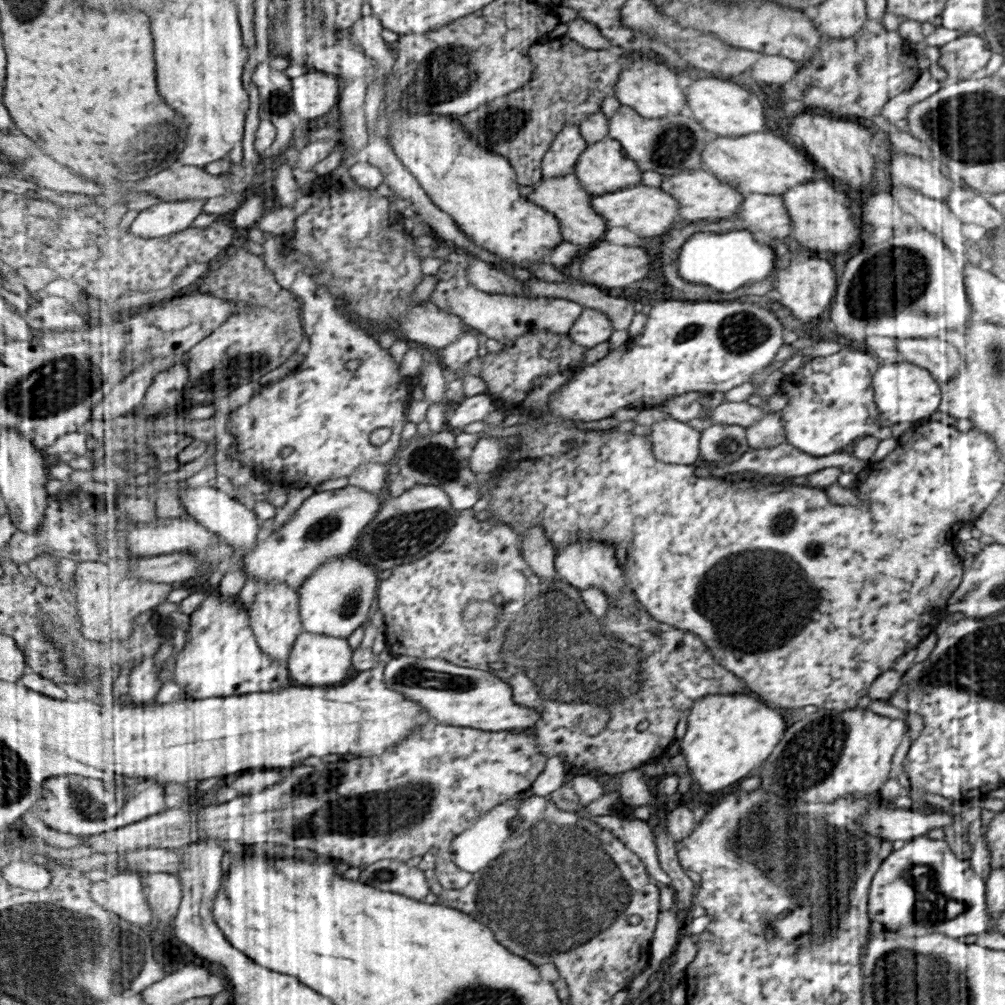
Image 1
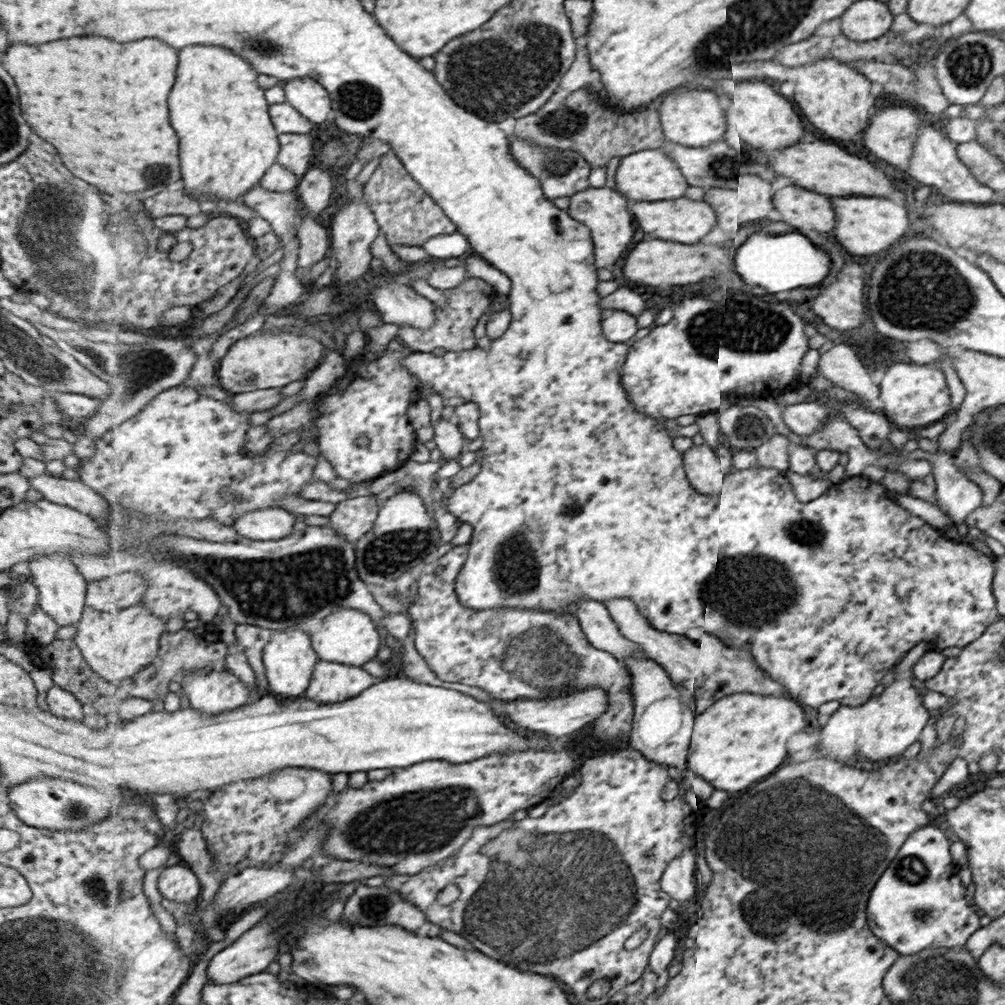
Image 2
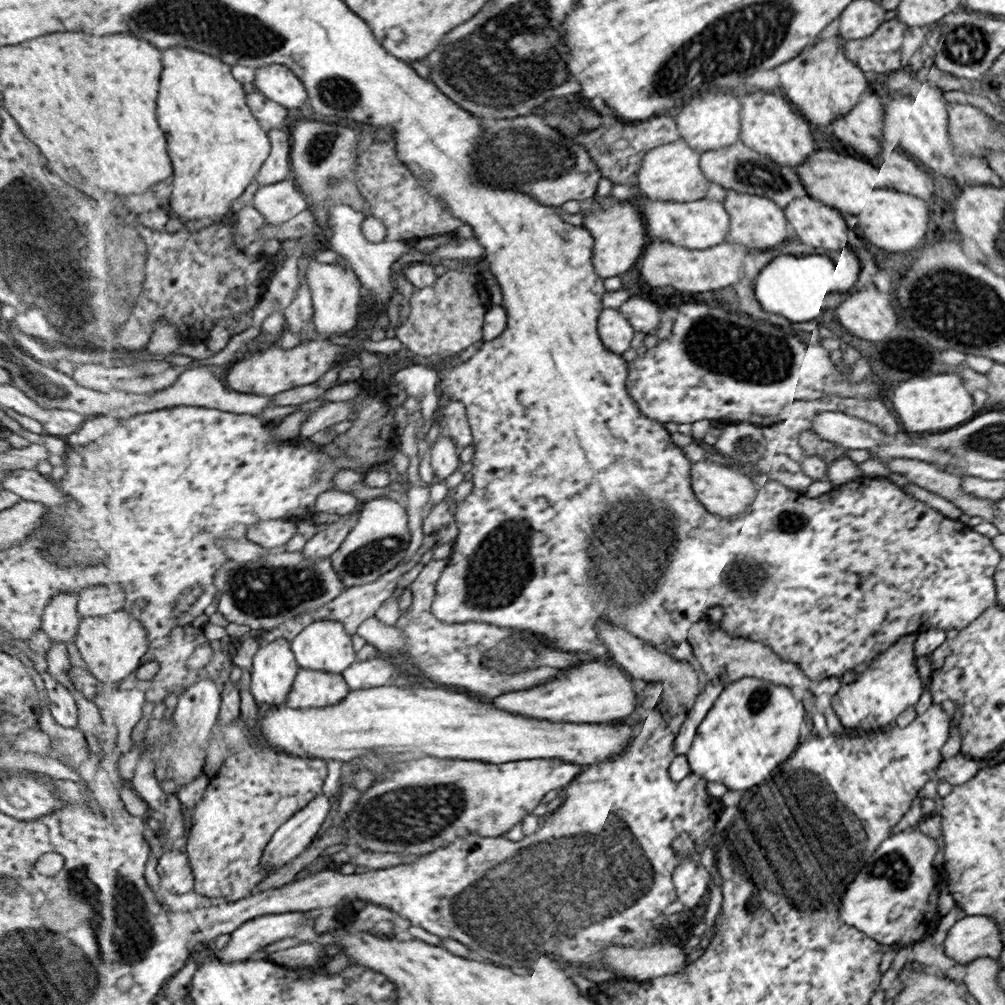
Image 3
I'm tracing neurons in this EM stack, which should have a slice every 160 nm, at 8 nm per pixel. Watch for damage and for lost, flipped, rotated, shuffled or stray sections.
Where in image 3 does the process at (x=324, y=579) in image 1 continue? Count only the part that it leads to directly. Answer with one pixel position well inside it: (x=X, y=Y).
(x=325, y=646)

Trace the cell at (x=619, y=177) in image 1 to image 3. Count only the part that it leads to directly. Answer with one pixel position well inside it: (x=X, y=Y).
(x=674, y=171)

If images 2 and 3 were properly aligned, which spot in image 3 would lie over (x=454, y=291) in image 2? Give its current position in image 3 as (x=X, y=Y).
(x=448, y=295)

